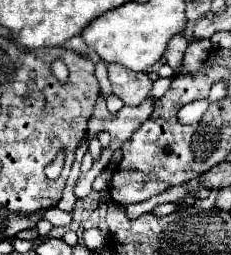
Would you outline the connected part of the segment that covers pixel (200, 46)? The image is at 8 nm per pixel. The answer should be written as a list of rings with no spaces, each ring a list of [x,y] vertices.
[[[205,39],[205,41],[191,41],[187,51],[185,51],[185,57],[183,57],[183,65],[179,71],[175,71],[175,75],[193,75],[199,71],[199,67],[205,63],[207,55],[211,51],[211,41]]]

